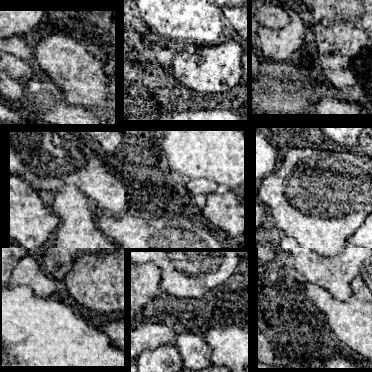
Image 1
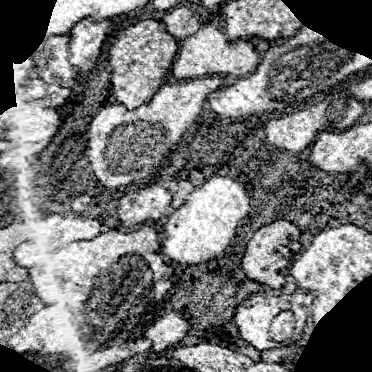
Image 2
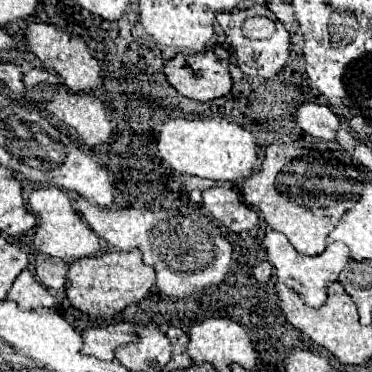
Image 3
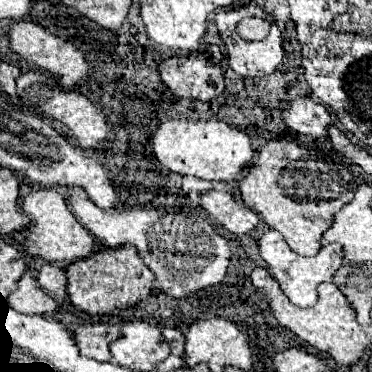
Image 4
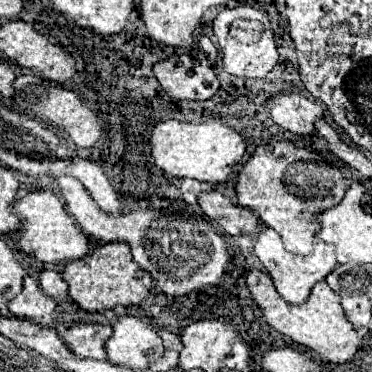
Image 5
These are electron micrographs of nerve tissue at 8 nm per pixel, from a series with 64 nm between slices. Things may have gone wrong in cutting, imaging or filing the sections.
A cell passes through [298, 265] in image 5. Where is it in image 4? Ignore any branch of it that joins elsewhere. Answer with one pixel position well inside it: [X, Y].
[300, 277]

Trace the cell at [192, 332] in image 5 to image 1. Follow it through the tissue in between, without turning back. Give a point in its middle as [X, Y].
[236, 348]

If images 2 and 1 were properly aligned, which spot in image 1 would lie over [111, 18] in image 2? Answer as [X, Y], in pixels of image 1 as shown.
[88, 325]

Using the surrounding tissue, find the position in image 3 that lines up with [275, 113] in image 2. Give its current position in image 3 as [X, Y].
[84, 142]

